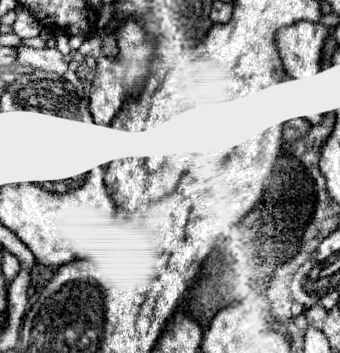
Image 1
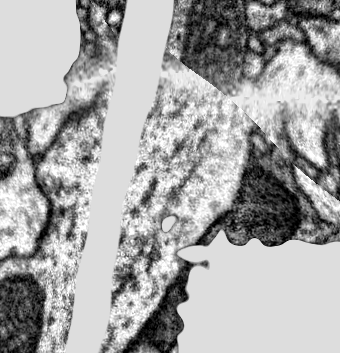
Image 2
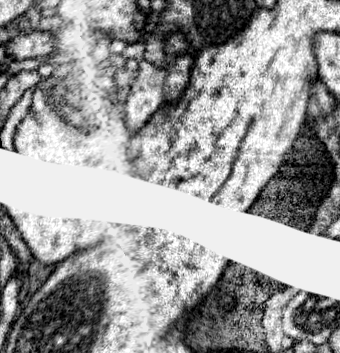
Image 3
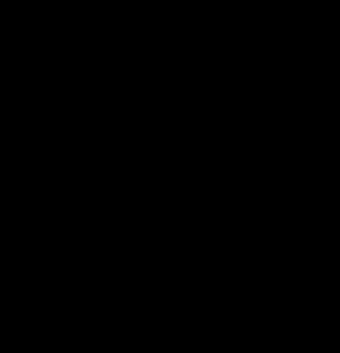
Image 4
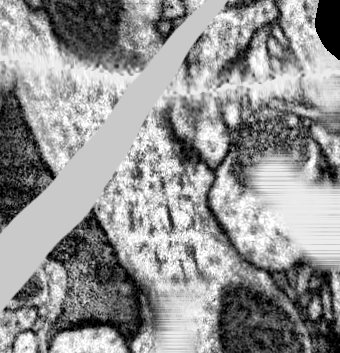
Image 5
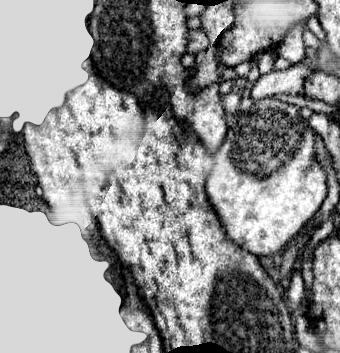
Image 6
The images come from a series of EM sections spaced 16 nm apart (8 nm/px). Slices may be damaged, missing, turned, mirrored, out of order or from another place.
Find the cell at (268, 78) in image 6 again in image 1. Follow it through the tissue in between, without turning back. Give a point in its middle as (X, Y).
(46, 59)

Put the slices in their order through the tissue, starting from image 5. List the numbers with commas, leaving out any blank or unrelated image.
5, 6, 3, 1, 2

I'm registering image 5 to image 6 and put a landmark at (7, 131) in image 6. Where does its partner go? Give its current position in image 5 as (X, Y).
(0, 94)

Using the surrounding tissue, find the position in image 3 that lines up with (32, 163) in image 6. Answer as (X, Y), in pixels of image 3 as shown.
(290, 143)

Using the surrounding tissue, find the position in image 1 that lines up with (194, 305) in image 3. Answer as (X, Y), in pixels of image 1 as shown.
(194, 272)

